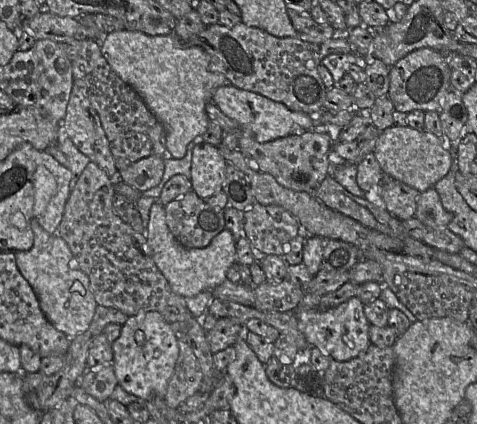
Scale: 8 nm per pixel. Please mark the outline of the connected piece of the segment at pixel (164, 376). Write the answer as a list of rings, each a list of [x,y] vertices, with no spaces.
[[[159,312],[129,316],[120,336],[113,343],[113,367],[118,384],[128,393],[144,401],[153,396],[164,398],[179,356],[178,339],[171,323]]]

